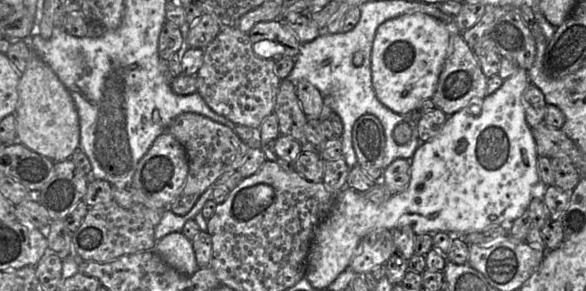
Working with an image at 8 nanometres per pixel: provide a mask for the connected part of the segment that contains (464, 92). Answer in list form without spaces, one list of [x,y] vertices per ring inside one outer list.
[[[454,33],[451,36],[449,53],[443,64],[436,92],[431,99],[437,108],[447,116],[451,116],[468,106],[471,99],[484,99],[487,96],[487,79],[472,48],[463,39],[461,33]]]

